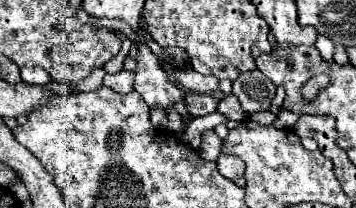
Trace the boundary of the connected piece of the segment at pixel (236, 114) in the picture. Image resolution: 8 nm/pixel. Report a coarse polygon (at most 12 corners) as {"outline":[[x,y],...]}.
{"outline":[[233,95],[219,103],[217,111],[233,121],[245,121],[249,115],[239,107]]}

